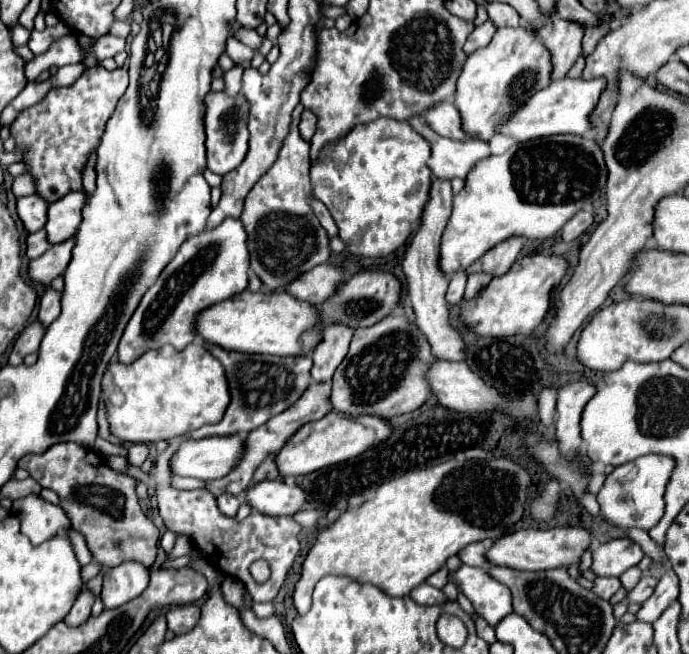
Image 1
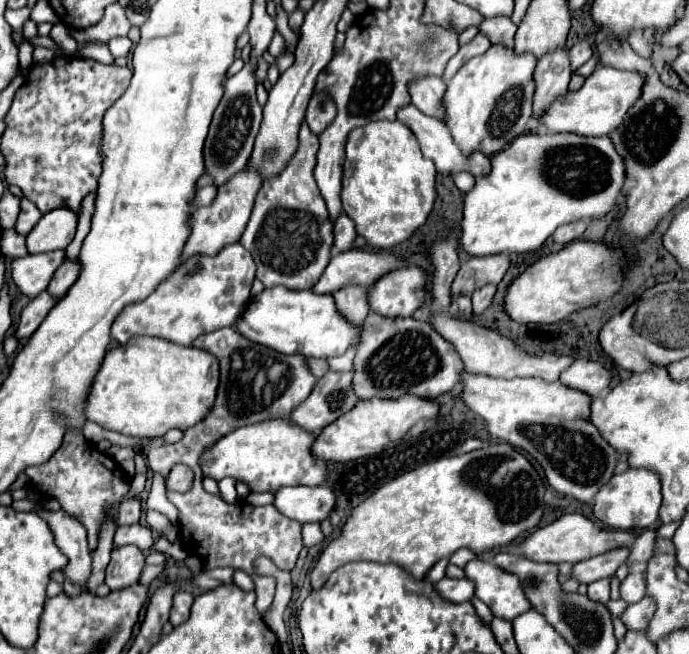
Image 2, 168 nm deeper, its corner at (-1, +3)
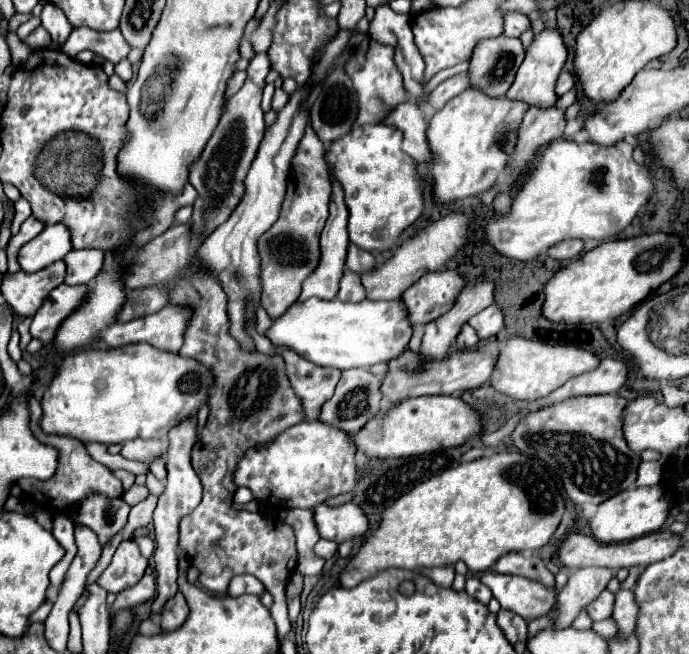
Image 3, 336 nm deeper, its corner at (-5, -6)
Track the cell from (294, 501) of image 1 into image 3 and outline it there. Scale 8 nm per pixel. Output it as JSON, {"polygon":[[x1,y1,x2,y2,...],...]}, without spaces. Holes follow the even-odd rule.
{"polygon":[[354,502,336,508,320,504,314,508,314,522,320,536,326,540,334,540,336,544,362,538,370,526,366,512]]}

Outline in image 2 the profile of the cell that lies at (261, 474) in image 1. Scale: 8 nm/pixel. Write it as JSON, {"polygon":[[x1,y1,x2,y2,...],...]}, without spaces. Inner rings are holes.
{"polygon":[[272,419,246,425,232,431,230,435,224,435,218,439,218,443,202,451,198,463,206,477,216,481,224,477,242,479,254,493,276,491,284,485,320,485,326,479,326,463,316,461,310,455,312,441,314,433,300,429,288,419]]}

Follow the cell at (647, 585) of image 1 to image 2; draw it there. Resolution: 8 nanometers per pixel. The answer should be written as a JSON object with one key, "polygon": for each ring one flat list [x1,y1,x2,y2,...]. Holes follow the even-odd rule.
{"polygon":[[630,573,620,585,620,595,626,603,638,603,646,595,646,575]]}

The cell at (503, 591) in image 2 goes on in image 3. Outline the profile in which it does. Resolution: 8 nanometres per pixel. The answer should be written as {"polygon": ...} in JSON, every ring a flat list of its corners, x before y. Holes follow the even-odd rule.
{"polygon":[[486,570,480,580,492,590,494,598,502,608,520,614,522,618,540,618,546,616,556,604,558,588,546,588,536,580,522,576,504,576,492,570]]}

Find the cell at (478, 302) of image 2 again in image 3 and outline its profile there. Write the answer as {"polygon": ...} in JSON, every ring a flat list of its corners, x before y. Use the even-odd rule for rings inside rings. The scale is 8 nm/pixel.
{"polygon":[[492,304,492,306,484,308,480,314,472,316,468,324,476,330,480,340,488,340,504,328,504,316,502,316,502,310,496,304]]}

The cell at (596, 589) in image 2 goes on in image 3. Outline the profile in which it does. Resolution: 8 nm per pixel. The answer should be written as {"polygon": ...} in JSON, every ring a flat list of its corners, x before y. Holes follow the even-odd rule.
{"polygon":[[604,590,588,608,588,616,598,622,598,620,604,620,604,618,610,618,612,616,612,608,614,608,614,594,610,590]]}

